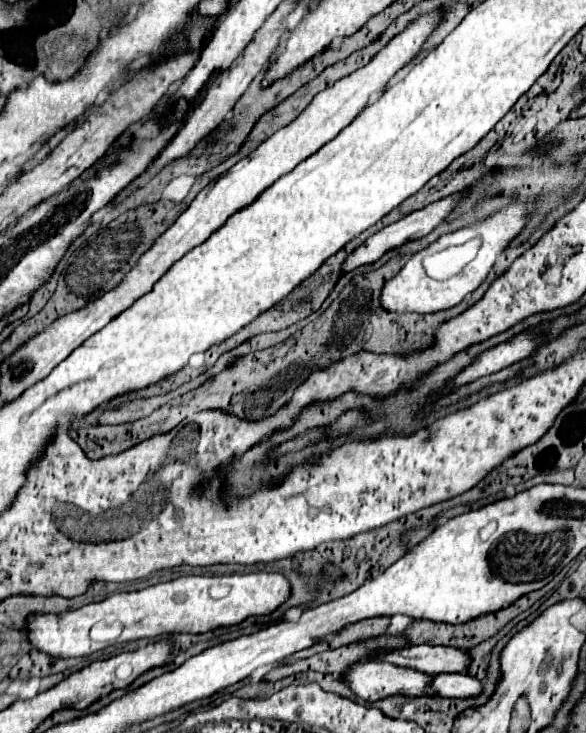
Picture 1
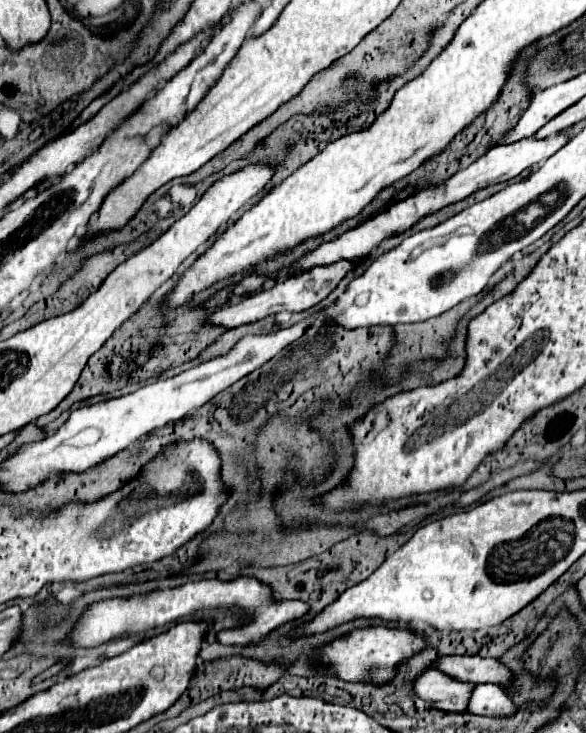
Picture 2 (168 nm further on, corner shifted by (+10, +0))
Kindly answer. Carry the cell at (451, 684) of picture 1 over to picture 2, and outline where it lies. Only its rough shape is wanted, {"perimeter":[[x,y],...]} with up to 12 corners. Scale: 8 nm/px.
{"perimeter":[[498,685],[474,687],[468,711],[512,717],[518,707]]}

